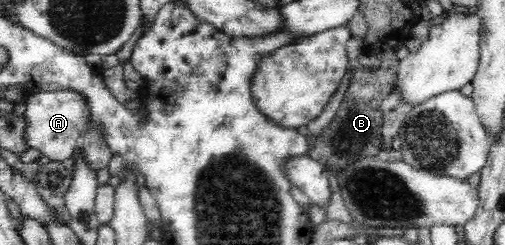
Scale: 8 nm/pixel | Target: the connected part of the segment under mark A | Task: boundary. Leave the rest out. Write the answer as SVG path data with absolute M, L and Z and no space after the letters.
M72 90L40 92L29 95L21 105L21 111L28 127L25 128L25 141L29 149L35 149L52 161L64 161L72 157L76 149L76 139L86 130L88 104L84 96Z

